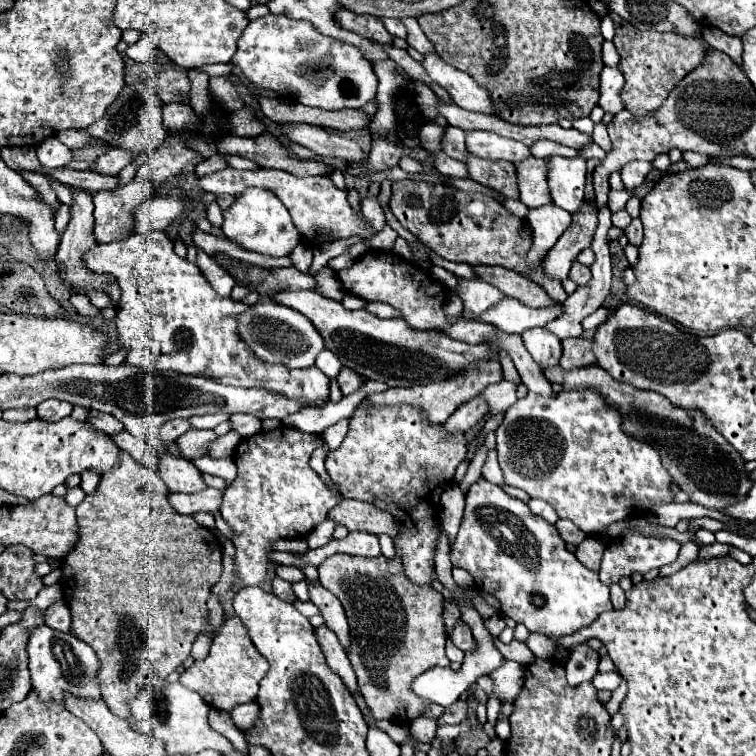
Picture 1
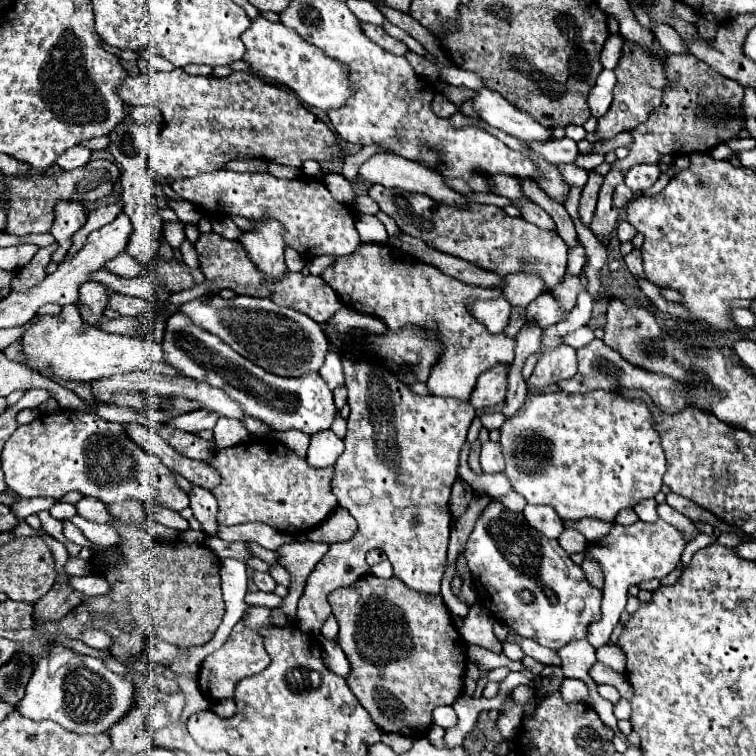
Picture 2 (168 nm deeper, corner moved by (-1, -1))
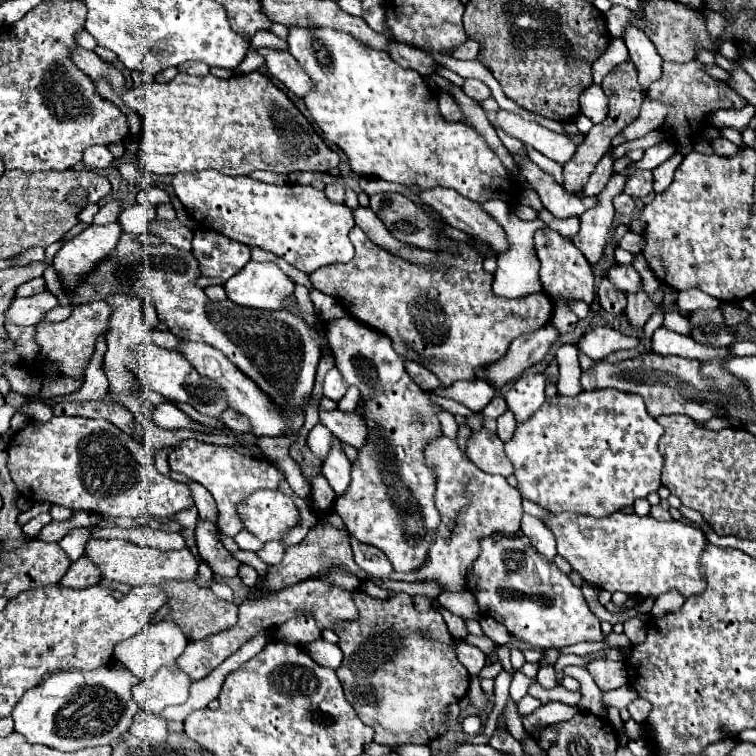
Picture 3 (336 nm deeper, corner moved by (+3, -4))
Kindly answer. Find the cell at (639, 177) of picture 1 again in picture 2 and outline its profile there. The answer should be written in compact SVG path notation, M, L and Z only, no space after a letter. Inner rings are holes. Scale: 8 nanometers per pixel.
M640 164L640 166L632 166L624 178L626 186L634 192L640 192L644 188L650 188L660 176L660 168L654 164Z

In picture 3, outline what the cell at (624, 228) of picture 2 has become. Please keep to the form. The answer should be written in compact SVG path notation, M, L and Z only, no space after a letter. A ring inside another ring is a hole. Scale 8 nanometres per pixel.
M628 231L626 237L622 237L622 241L620 241L620 249L626 249L630 253L642 253L642 243L644 243L642 235Z

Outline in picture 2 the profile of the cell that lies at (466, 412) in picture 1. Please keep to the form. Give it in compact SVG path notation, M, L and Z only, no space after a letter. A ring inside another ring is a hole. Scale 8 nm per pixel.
M496 366L496 368L484 372L478 378L476 390L472 392L470 406L474 410L480 410L480 408L492 408L492 406L498 406L500 402L504 402L506 374L508 374L508 366Z

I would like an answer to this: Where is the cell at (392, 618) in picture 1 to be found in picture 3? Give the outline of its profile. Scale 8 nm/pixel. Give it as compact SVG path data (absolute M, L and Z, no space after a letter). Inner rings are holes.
M362 591L352 593L352 599L360 611L358 621L344 623L344 629L336 629L340 637L340 649L344 653L340 669L336 669L338 679L342 681L346 699L358 713L358 717L374 729L374 743L386 747L400 745L430 745L446 733L446 709L452 703L458 703L468 691L468 671L460 665L454 649L452 637L446 629L446 623L436 611L416 611L412 597L406 593L394 593L388 601L376 601ZM420 629L430 631L432 641L426 641Z

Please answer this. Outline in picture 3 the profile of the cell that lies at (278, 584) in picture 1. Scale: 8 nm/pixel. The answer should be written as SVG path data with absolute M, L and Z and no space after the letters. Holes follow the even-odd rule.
M240 565L240 569L238 569L238 577L240 577L242 583L248 585L248 587L254 587L254 585L260 581L256 569L252 569L252 567L248 567L248 565Z

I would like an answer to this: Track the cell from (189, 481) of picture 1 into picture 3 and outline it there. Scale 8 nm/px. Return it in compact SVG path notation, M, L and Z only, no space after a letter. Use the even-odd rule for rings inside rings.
M198 521L196 525L196 545L202 555L202 561L206 561L214 575L220 575L224 579L236 577L240 563L232 557L230 551L224 549L224 545L218 539L218 527L210 521Z

